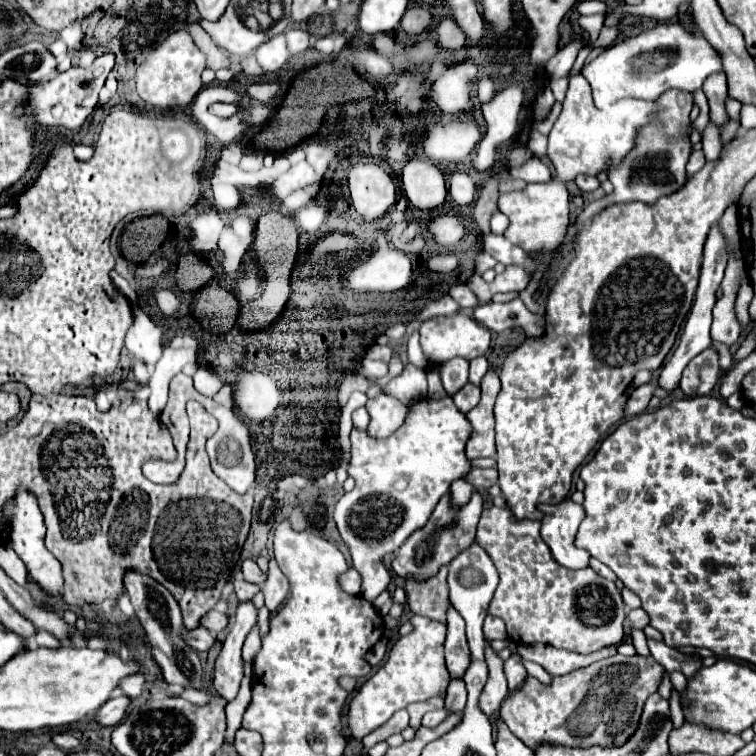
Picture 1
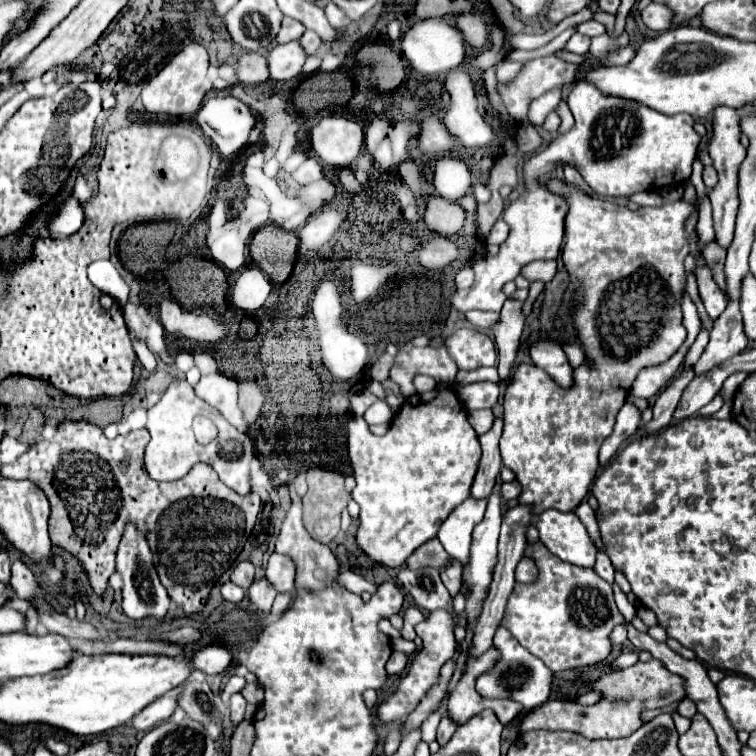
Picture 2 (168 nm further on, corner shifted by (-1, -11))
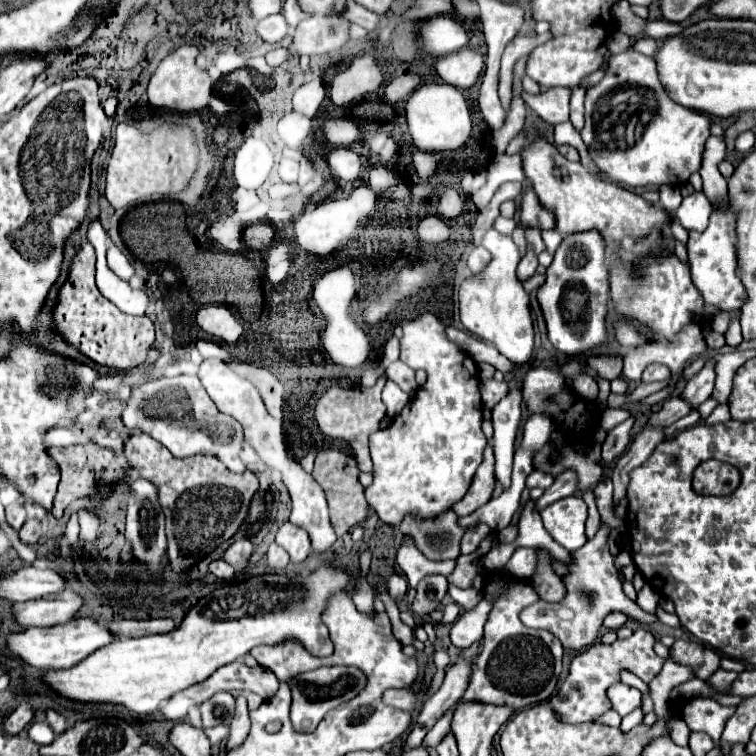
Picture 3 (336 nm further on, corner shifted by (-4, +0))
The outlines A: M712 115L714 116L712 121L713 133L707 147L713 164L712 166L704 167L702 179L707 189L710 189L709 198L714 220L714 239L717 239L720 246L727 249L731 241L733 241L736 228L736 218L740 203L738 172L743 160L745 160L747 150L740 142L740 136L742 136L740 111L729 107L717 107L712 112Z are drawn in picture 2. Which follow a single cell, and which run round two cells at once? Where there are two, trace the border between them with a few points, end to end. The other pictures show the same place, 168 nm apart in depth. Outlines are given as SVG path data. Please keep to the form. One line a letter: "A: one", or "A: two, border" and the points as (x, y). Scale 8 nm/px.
A: two, border (712, 164), (716, 170), (718, 181), (710, 189)

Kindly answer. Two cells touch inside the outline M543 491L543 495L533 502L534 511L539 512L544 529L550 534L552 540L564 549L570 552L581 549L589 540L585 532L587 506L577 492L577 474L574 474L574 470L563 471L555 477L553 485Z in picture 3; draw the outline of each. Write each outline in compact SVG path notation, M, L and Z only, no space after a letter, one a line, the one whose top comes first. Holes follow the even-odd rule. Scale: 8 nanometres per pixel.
M574 470L563 471L558 477L555 477L553 485L550 488L543 489L544 493L534 502L534 511L541 512L546 509L548 505L559 501L577 492L577 474Z
M572 494L554 501L539 515L552 540L564 549L573 552L589 541L585 532L587 506L582 496Z

